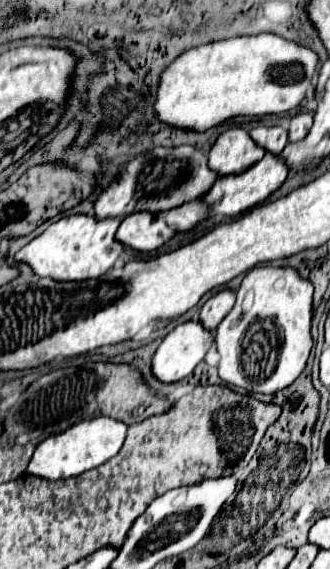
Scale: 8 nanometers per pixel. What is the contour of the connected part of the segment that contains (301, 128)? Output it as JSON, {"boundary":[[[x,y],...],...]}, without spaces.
{"boundary":[[[299,113],[291,119],[291,125],[289,125],[289,141],[301,141],[309,129],[313,125],[313,115],[311,113]]]}

